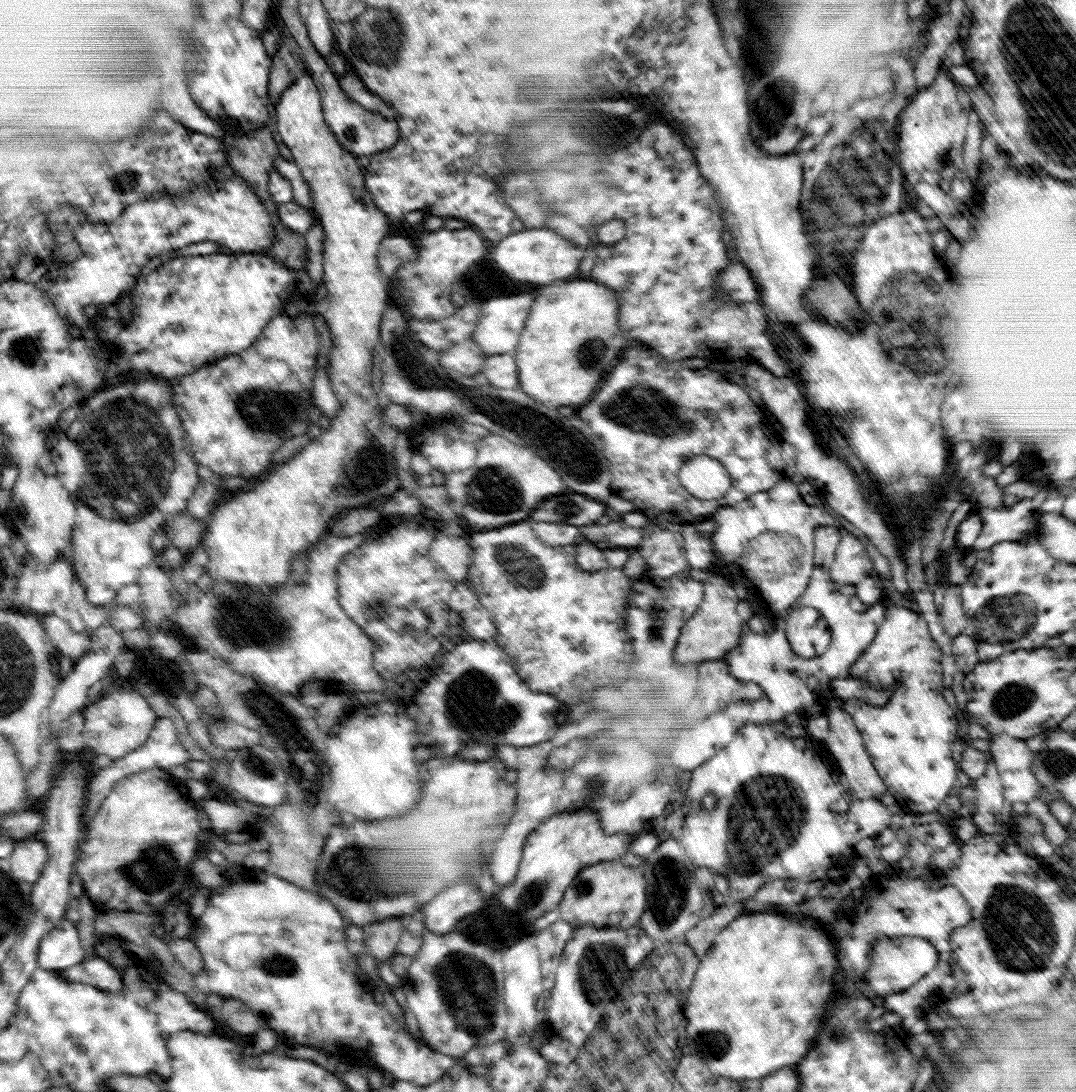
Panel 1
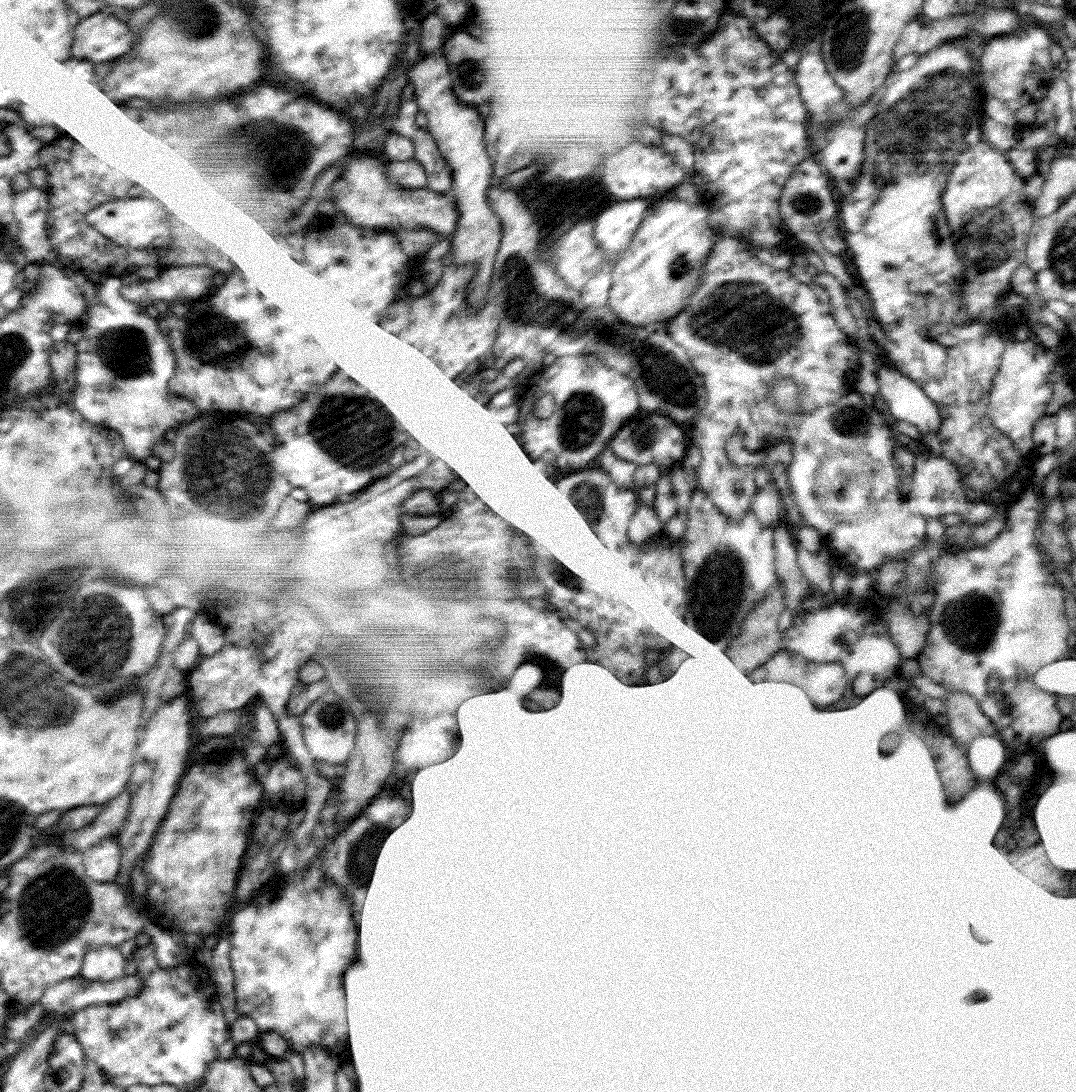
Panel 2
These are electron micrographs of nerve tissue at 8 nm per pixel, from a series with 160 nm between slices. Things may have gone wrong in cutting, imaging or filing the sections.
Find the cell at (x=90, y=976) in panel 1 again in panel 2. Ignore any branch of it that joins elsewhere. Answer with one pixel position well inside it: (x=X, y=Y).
(x=75, y=994)

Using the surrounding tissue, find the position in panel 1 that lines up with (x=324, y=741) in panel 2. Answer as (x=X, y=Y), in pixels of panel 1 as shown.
(x=249, y=785)

